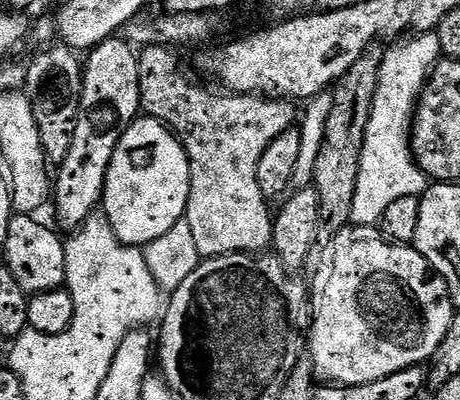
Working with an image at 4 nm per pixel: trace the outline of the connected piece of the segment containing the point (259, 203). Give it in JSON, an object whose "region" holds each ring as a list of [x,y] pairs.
{"region":[[[148,45],[138,53],[141,112],[162,122],[178,138],[186,152],[190,164],[190,194],[184,219],[188,227],[192,227],[198,256],[205,259],[233,253],[261,254],[265,250],[262,248],[270,245],[274,222],[271,210],[266,210],[267,198],[260,191],[260,183],[256,183],[256,167],[268,143],[272,143],[272,139],[295,124],[295,106],[286,99],[267,99],[261,95],[205,89],[204,86],[189,81],[178,70],[178,57],[174,53],[177,52],[165,45]]]}

